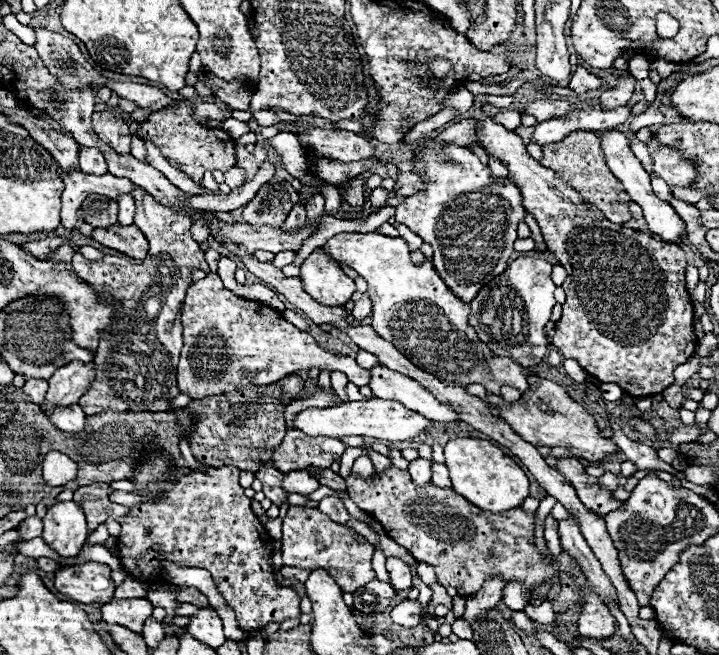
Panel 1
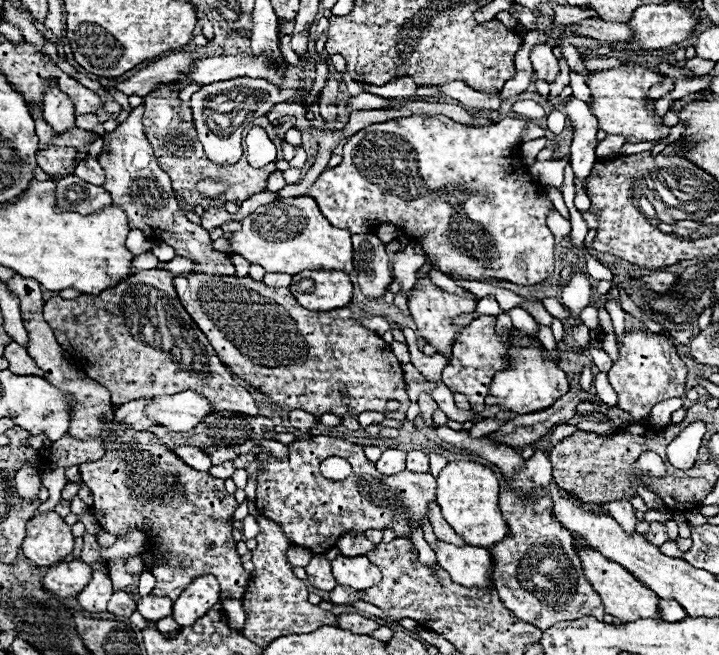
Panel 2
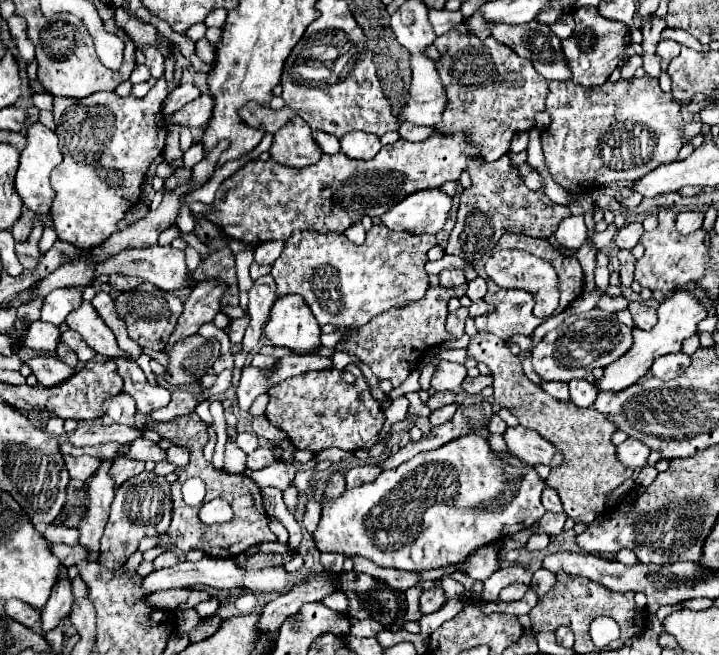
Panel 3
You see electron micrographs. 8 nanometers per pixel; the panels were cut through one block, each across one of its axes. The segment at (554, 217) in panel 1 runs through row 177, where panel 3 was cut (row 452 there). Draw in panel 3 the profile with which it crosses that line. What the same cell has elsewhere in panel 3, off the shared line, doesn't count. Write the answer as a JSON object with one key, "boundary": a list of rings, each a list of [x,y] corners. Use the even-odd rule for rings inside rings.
{"boundary":[[[514,426],[504,432],[504,440],[508,452],[530,466],[534,464],[558,466],[562,462],[562,454],[558,454],[558,450],[534,430]]]}

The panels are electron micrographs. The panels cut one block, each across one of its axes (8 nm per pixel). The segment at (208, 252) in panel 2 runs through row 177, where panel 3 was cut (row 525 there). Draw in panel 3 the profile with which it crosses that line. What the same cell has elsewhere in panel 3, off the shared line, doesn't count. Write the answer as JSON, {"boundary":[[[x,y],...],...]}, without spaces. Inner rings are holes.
{"boundary":[[[142,472],[130,482],[124,482],[114,496],[112,502],[112,512],[110,520],[104,528],[104,536],[100,540],[100,558],[102,566],[108,570],[120,570],[120,566],[126,562],[130,554],[136,552],[140,540],[144,536],[160,536],[166,534],[170,526],[170,510],[172,510],[172,500],[170,500],[170,484],[152,472]]]}

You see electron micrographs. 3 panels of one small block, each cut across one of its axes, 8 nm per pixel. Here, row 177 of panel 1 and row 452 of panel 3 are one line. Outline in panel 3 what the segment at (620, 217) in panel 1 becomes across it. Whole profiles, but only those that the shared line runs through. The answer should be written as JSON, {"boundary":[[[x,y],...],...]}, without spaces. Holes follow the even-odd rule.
{"boundary":[[[478,332],[472,336],[470,344],[466,346],[466,358],[484,362],[492,370],[494,380],[498,380],[498,390],[494,390],[494,402],[498,406],[508,408],[518,418],[520,426],[538,432],[542,438],[554,444],[558,452],[562,452],[564,460],[560,466],[550,470],[546,486],[558,492],[564,512],[574,522],[584,524],[590,524],[594,518],[598,518],[598,514],[604,514],[608,496],[632,476],[632,470],[626,470],[614,458],[616,446],[610,442],[610,436],[616,428],[612,422],[608,422],[608,418],[598,414],[594,408],[578,408],[572,402],[558,402],[556,398],[548,396],[540,386],[526,378],[518,356],[508,350],[504,340],[494,338],[494,334]]]}

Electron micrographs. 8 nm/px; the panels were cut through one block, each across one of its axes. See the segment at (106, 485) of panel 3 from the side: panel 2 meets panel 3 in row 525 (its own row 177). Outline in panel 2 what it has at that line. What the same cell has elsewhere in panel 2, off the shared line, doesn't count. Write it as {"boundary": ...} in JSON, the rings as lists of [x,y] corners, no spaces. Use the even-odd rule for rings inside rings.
{"boundary":[[[86,156],[78,166],[76,166],[76,176],[86,180],[86,182],[94,182],[96,186],[102,186],[106,182],[106,172],[104,168],[98,164],[96,158]]]}

